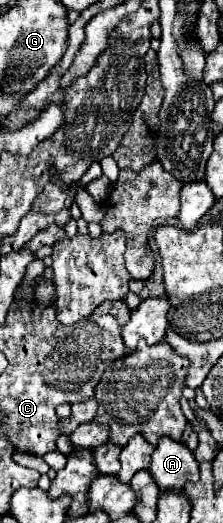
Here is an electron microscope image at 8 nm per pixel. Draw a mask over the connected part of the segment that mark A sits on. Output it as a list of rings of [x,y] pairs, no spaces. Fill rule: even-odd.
[[[167,436],[159,438],[159,444],[151,454],[149,472],[161,492],[181,492],[185,482],[199,480],[199,464],[193,452],[183,442],[175,442]]]

